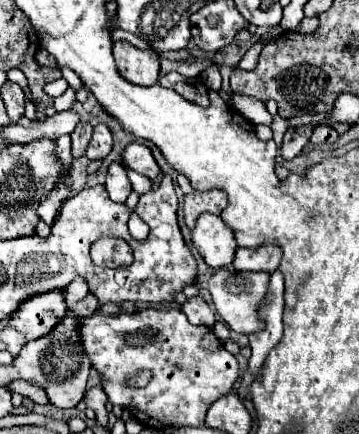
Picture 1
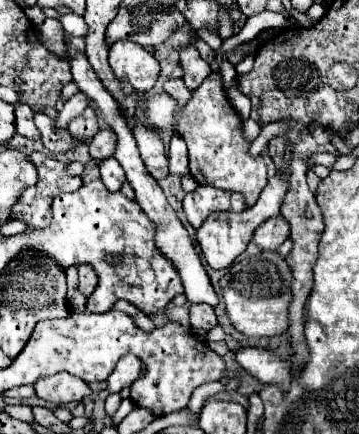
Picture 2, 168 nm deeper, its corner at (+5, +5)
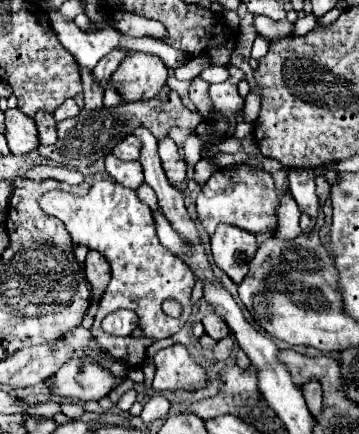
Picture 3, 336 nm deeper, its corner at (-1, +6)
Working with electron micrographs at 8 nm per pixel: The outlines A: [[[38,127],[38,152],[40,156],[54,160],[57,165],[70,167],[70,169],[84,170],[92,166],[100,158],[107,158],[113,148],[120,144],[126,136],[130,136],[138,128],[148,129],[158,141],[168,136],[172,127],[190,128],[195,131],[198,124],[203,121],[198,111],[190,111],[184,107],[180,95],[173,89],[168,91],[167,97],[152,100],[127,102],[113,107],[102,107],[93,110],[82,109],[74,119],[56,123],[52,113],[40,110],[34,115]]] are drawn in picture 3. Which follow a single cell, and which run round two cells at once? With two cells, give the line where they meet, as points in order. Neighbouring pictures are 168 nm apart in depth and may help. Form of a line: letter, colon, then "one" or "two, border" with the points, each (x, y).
A: two, border (57, 123), (56, 132), (58, 137), (56, 141), (51, 145), (40, 145)

